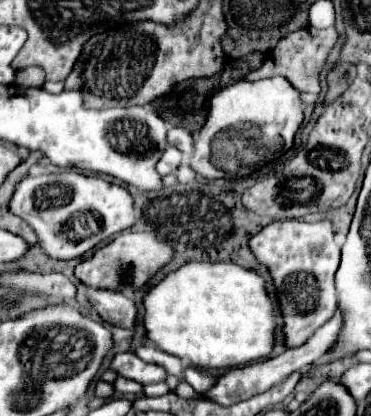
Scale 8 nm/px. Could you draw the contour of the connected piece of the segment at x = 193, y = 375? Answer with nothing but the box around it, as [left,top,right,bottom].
[186,367,216,393]

